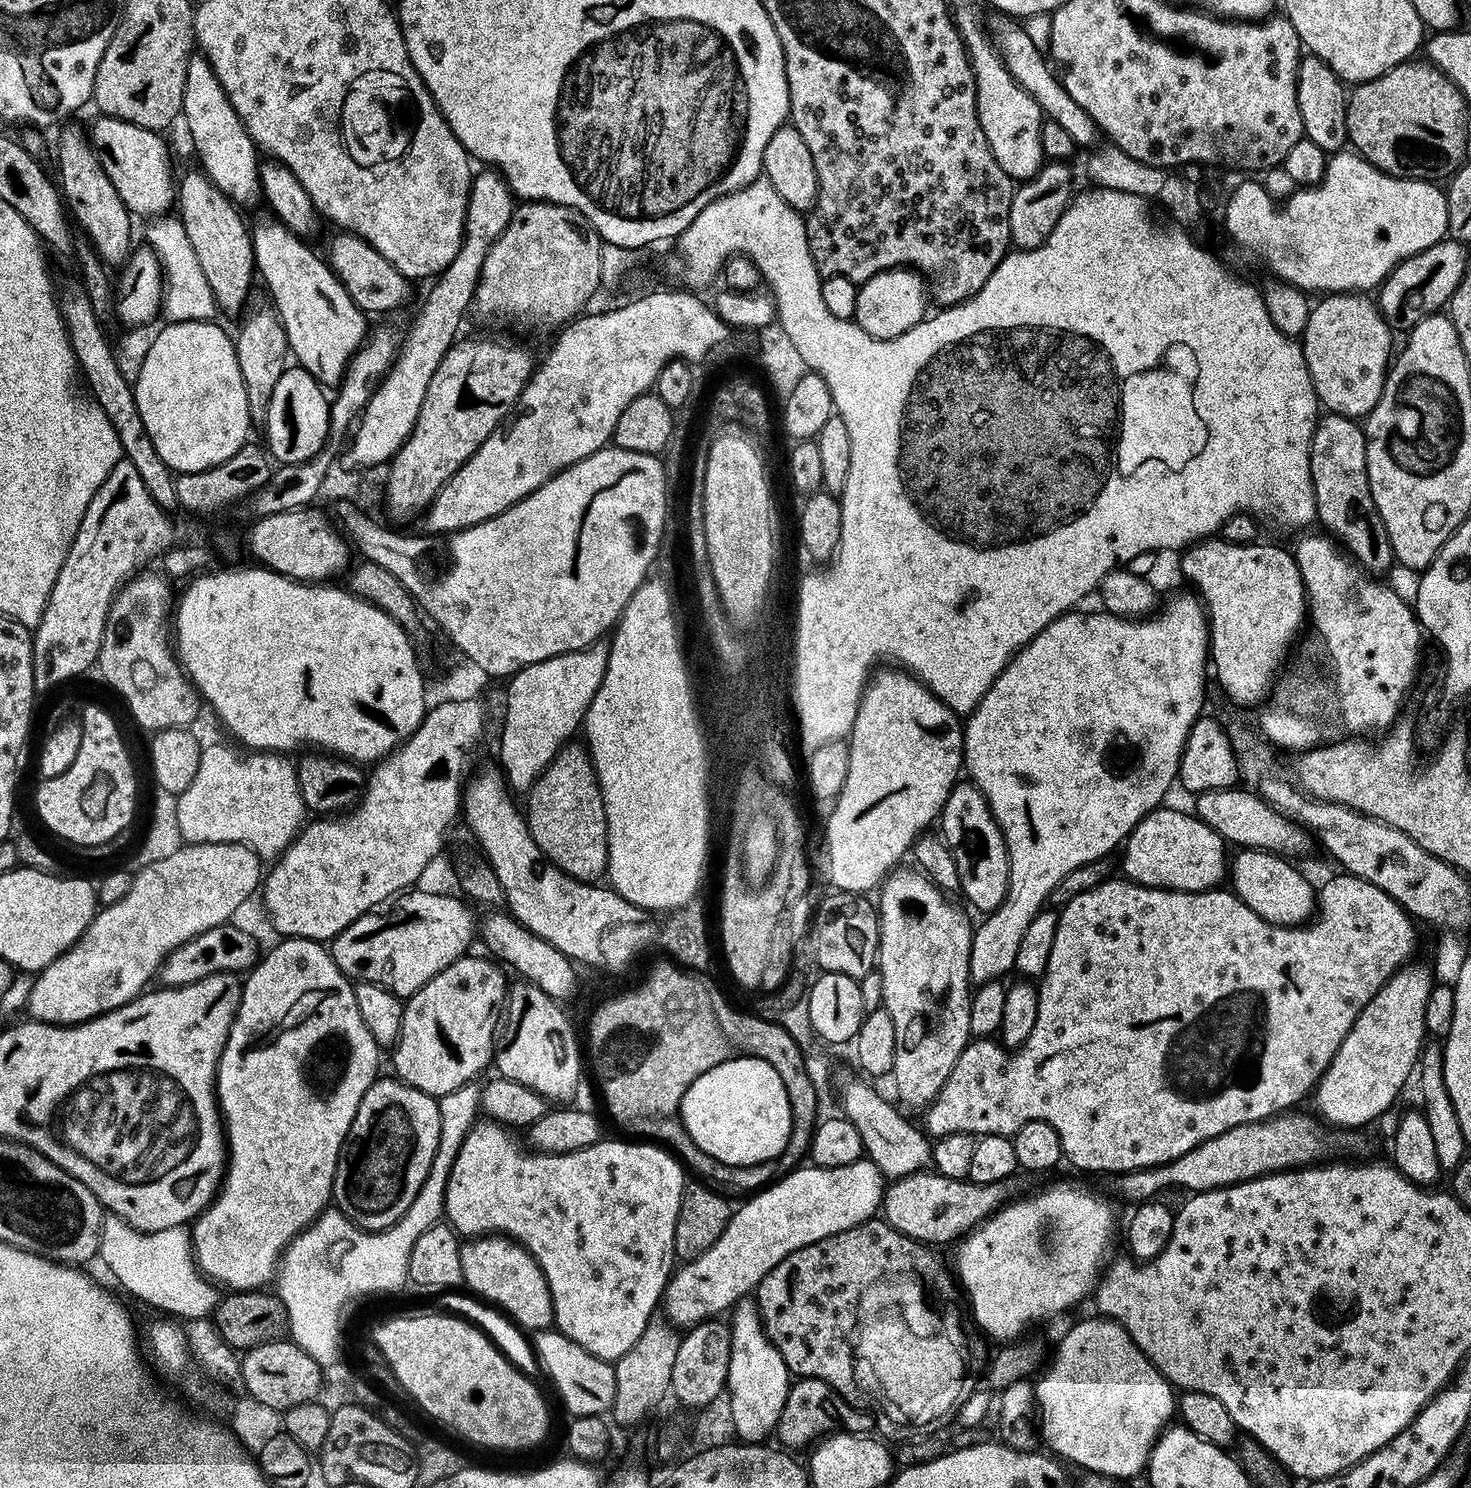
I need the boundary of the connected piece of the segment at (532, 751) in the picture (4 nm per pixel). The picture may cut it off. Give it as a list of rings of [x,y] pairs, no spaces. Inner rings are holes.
[[[597,642],[588,648],[574,650],[566,654],[558,654],[554,658],[546,658],[542,662],[534,662],[521,672],[515,672],[507,681],[508,697],[504,700],[504,729],[500,732],[500,763],[507,786],[513,793],[531,792],[534,782],[546,769],[548,763],[573,739],[572,736],[581,731],[584,716],[588,713],[594,694],[598,694],[598,686],[602,686],[604,675],[608,669],[608,644]]]

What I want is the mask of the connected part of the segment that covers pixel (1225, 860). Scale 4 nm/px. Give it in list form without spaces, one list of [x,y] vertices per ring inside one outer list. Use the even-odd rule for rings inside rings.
[[[1161,806],[1156,808],[1134,830],[1122,845],[1124,852],[1124,872],[1127,879],[1134,881],[1135,884],[1145,884],[1147,888],[1169,888],[1171,892],[1207,892],[1215,889],[1220,879],[1225,879],[1226,873],[1230,868],[1229,853],[1224,853],[1226,841],[1202,822],[1199,816],[1191,811],[1179,812],[1176,808]]]

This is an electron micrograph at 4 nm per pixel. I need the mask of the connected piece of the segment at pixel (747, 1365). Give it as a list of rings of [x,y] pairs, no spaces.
[[[755,1299],[739,1300],[731,1309],[730,1327],[730,1366],[728,1367],[728,1383],[726,1393],[733,1410],[735,1435],[744,1442],[764,1442],[773,1435],[782,1406],[786,1406],[790,1373],[786,1362],[782,1362],[782,1354],[772,1344],[771,1337],[764,1332],[764,1319]]]

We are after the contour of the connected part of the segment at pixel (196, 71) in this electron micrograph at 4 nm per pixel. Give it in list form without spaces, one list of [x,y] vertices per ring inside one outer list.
[[[193,54],[188,58],[182,120],[188,123],[188,136],[196,147],[196,156],[201,164],[199,167],[212,184],[218,186],[218,190],[222,190],[222,194],[226,194],[237,206],[252,204],[256,199],[259,201],[262,195],[259,176],[261,161],[256,160],[258,149],[252,142],[252,135],[245,130],[243,122],[240,121],[240,115],[234,110],[226,90],[222,90],[222,82],[218,82],[210,62],[202,54]]]

